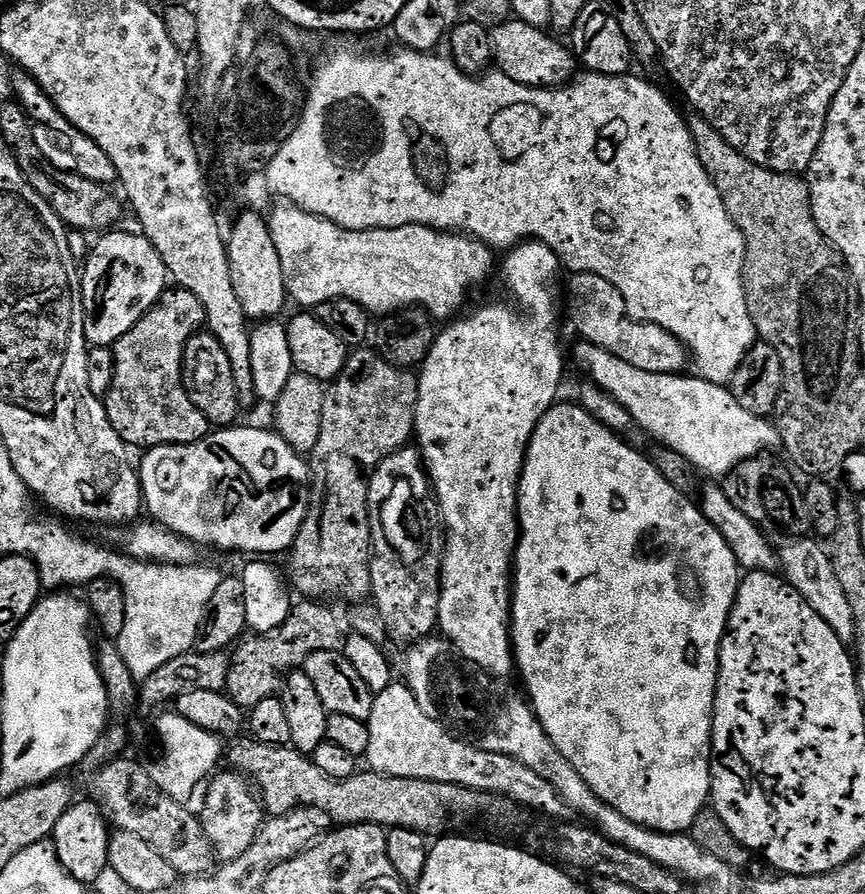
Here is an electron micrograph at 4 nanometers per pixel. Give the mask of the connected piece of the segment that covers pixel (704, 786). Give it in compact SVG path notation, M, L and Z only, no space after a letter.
M576 402L553 404L550 411L538 422L532 435L532 441L528 444L528 457L524 460L524 472L520 475L520 495L518 497L520 542L516 545L516 559L512 574L512 655L515 671L518 676L520 672L521 678L524 679L525 690L523 689L523 691L526 693L526 699L531 704L533 712L536 713L538 722L542 722L550 742L554 742L554 746L562 754L562 758L566 758L566 762L570 762L570 766L574 766L574 770L578 770L580 777L592 787L597 798L602 803L610 805L614 810L618 810L618 814L622 814L622 818L626 818L638 826L649 828L655 832L684 834L691 829L694 818L698 818L698 814L704 811L712 795L712 711L716 701L716 679L720 669L720 643L724 637L724 631L728 628L728 615L731 614L736 601L736 591L740 589L742 569L735 560L734 552L730 550L730 546L722 538L722 534L710 524L701 509L695 503L692 505L693 501L689 497L683 496L677 488L670 486L670 482L666 482L666 478L662 478L662 474L647 455L643 456L642 453L635 452L628 443L627 439L621 438L617 433L599 424L586 409L581 408Z

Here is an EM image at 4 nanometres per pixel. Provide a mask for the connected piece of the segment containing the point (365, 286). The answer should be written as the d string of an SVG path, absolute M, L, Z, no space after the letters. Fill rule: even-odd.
M280 206L267 217L268 229L282 261L284 290L305 309L315 309L317 304L334 298L350 298L361 304L370 314L391 314L402 308L422 308L437 322L448 322L461 311L468 295L479 284L492 276L493 249L473 237L454 232L440 232L411 224L402 228L379 228L365 232L351 232L334 222L322 219L295 206Z

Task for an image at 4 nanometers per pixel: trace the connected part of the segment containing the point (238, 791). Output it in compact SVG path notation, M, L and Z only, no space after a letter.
M235 770L224 771L217 771L211 777L207 785L208 793L204 796L204 809L199 809L198 815L200 825L210 838L212 849L221 861L227 862L234 858L242 858L242 854L246 854L246 850L254 846L254 840L258 838L260 827L266 819L266 809L259 791L249 777Z

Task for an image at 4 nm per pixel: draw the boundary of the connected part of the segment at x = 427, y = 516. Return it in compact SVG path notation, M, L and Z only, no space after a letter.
M419 447L399 448L372 472L372 480L368 483L368 513L372 523L371 599L376 600L375 611L383 620L384 629L389 637L408 640L407 642L427 640L437 631L440 623L438 618L440 571L444 557L446 529Z

